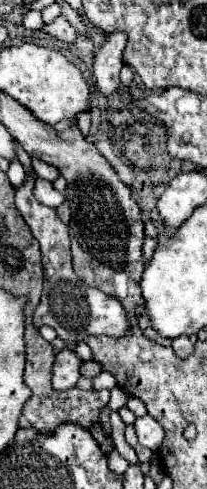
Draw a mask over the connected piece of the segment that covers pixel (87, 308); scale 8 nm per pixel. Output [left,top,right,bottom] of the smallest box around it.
[16,174,130,342]

